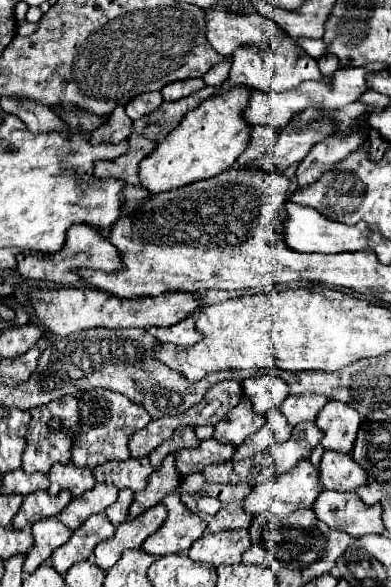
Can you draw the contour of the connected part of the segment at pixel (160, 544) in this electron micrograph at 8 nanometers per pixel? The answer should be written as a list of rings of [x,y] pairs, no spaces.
[[[178,493],[164,497],[164,505],[168,507],[168,519],[142,545],[142,549],[152,557],[186,553],[190,545],[198,537],[202,537],[206,529],[204,519],[198,513],[192,513],[186,505],[182,505],[178,499]]]

